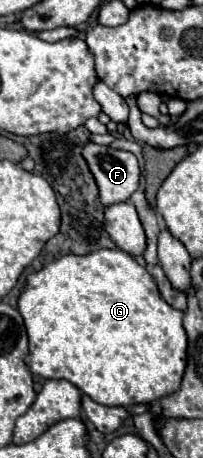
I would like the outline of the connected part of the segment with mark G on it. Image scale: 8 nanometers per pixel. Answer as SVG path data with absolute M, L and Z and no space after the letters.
M97 249L87 255L67 253L43 269L29 273L17 299L17 309L23 315L29 337L25 363L31 373L43 379L67 379L93 401L109 407L153 403L179 389L187 361L183 311L175 311L163 303L147 269L121 249Z

